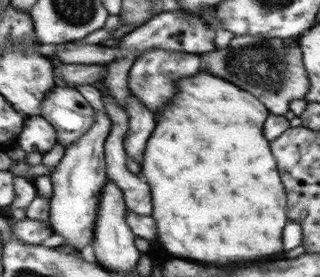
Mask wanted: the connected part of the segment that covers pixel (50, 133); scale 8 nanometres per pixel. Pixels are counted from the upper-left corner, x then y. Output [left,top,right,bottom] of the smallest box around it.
[22,116,58,153]

